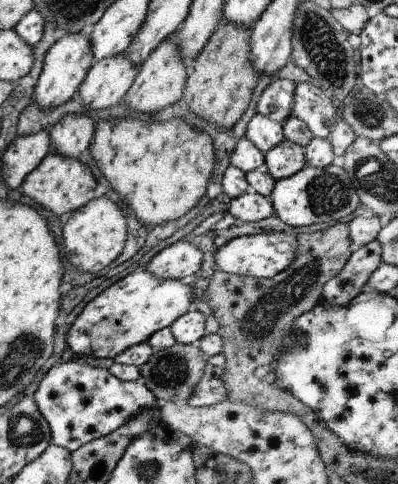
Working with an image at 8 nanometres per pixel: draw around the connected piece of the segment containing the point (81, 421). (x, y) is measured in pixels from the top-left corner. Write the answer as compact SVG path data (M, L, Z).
M74 357L73 360L67 360L67 364L57 362L51 366L32 396L37 410L48 424L50 444L69 452L113 432L139 410L155 408L156 405L153 393L145 385L121 382L109 374L107 369L81 364Z

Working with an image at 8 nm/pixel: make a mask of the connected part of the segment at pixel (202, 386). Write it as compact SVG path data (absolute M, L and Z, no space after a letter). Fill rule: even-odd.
M219 352L210 356L204 364L203 374L193 386L193 392L187 398L187 404L195 407L206 407L217 402L225 401L225 388L223 388L223 376L225 358Z

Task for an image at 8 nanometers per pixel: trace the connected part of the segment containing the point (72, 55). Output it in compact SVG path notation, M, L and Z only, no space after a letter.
M85 31L73 32L73 34L64 32L61 38L45 51L41 74L37 77L32 94L33 101L37 102L41 110L65 104L69 98L75 96L78 86L93 63L88 35L89 33Z

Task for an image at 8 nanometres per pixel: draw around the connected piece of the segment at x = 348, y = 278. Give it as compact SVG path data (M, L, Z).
M375 238L352 251L339 274L325 282L321 301L331 306L349 304L349 300L364 289L367 279L381 263L381 250Z

